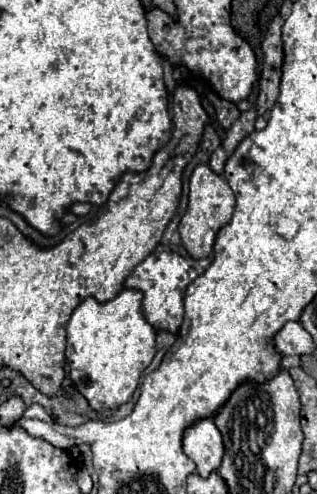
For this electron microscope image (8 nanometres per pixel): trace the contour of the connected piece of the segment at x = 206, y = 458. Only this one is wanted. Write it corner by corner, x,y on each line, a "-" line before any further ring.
198,420
184,434
184,454
194,460
202,478
220,468
224,456
222,434
212,420

